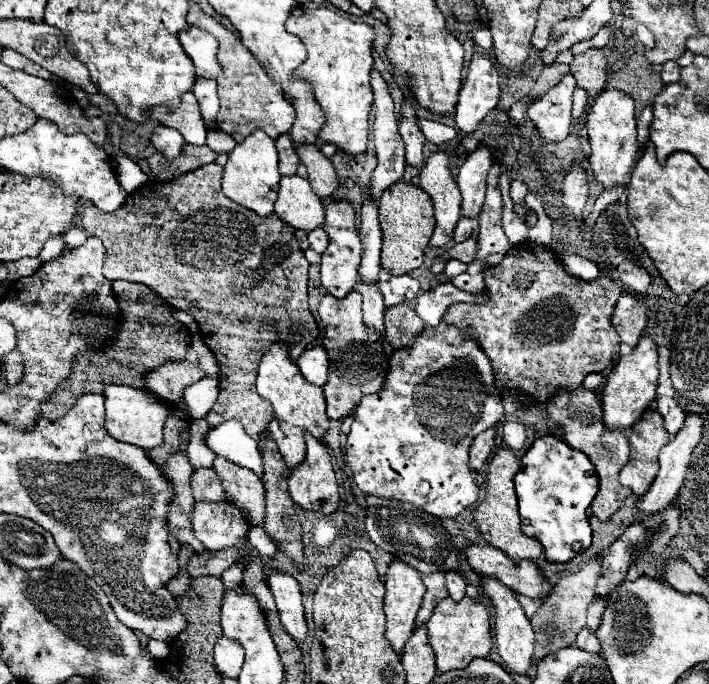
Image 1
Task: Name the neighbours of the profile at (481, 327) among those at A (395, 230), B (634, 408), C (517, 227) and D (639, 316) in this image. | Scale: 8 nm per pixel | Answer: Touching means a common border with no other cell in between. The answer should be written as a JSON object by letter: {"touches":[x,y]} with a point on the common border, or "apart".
{"A":"apart","B":{"touches":[616,364]},"C":{"touches":[519,242]},"D":{"touches":[612,321]}}

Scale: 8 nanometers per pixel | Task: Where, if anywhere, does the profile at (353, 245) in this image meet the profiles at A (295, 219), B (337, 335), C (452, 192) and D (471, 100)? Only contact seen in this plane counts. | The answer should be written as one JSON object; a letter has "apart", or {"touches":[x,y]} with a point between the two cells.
{"A":{"touches":[325,214]},"B":{"touches":[339,298]},"C":"apart","D":"apart"}

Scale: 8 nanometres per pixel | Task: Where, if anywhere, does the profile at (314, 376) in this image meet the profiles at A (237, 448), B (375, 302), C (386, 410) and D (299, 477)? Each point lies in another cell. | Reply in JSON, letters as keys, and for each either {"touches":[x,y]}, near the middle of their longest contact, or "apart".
{"A":"apart","B":"apart","C":"apart","D":"apart"}

